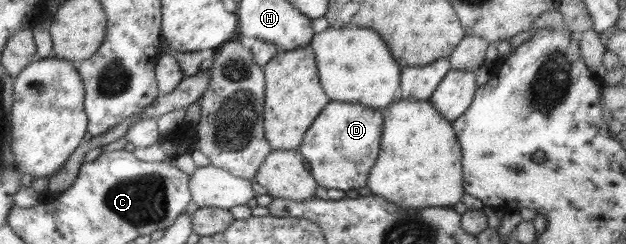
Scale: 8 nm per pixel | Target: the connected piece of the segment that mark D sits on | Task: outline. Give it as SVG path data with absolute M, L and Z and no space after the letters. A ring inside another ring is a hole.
M331 100L313 120L296 150L309 161L317 185L341 191L358 190L367 185L369 172L377 161L382 129L382 110Z

